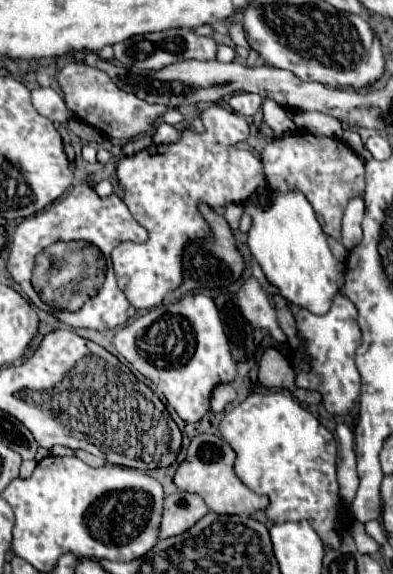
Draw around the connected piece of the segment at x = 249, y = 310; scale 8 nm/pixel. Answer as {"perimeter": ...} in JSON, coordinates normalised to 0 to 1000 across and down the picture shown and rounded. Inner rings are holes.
{"perimeter":[[[646,483],[626,486],[626,493],[616,497],[616,503],[606,510],[606,535],[646,573],[672,573],[677,580],[687,580],[692,591],[702,591],[712,598],[728,594],[728,584],[707,566],[702,542],[687,535],[667,500],[656,497],[656,490]]]}

